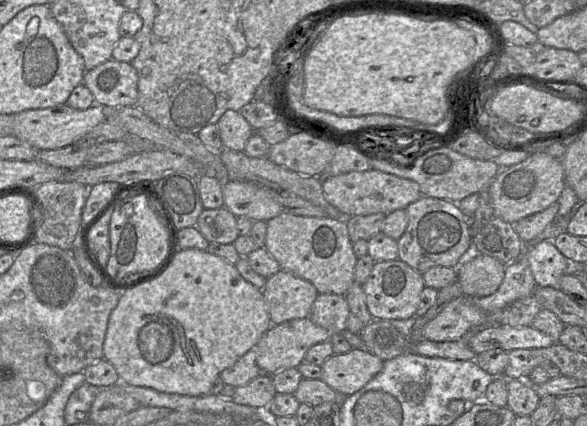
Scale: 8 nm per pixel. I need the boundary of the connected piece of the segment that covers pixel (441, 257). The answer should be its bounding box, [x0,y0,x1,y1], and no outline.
[398,196,472,273]

